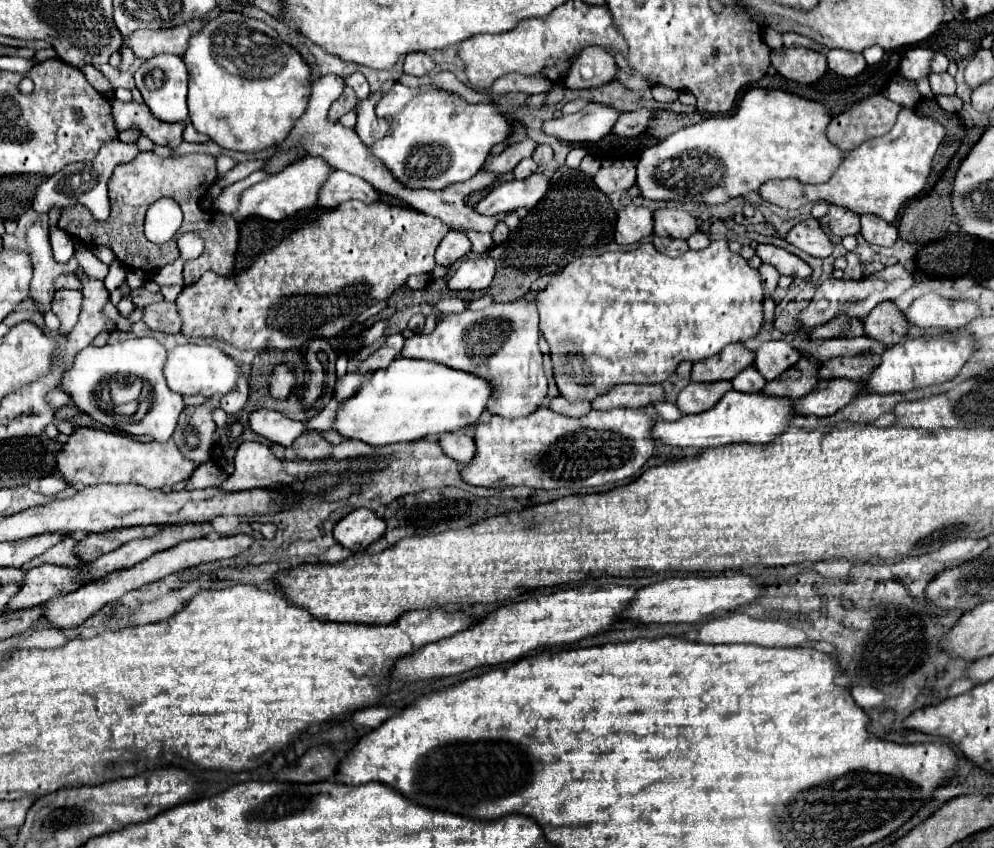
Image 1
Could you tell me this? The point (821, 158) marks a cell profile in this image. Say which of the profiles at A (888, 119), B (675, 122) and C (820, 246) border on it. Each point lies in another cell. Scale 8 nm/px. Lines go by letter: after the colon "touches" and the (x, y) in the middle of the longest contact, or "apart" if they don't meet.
A: touches (829, 140)
B: touches (683, 127)
C: apart

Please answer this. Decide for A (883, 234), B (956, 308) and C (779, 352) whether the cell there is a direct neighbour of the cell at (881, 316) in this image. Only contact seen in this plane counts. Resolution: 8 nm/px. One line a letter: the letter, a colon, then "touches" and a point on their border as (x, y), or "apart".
A: apart
B: touches (907, 321)
C: apart

